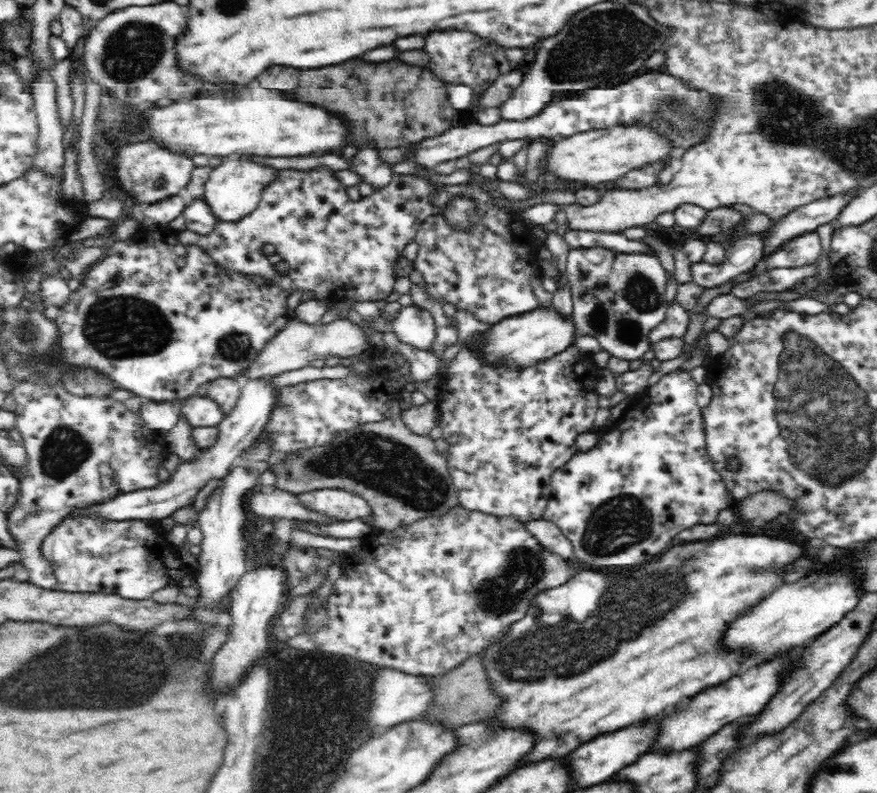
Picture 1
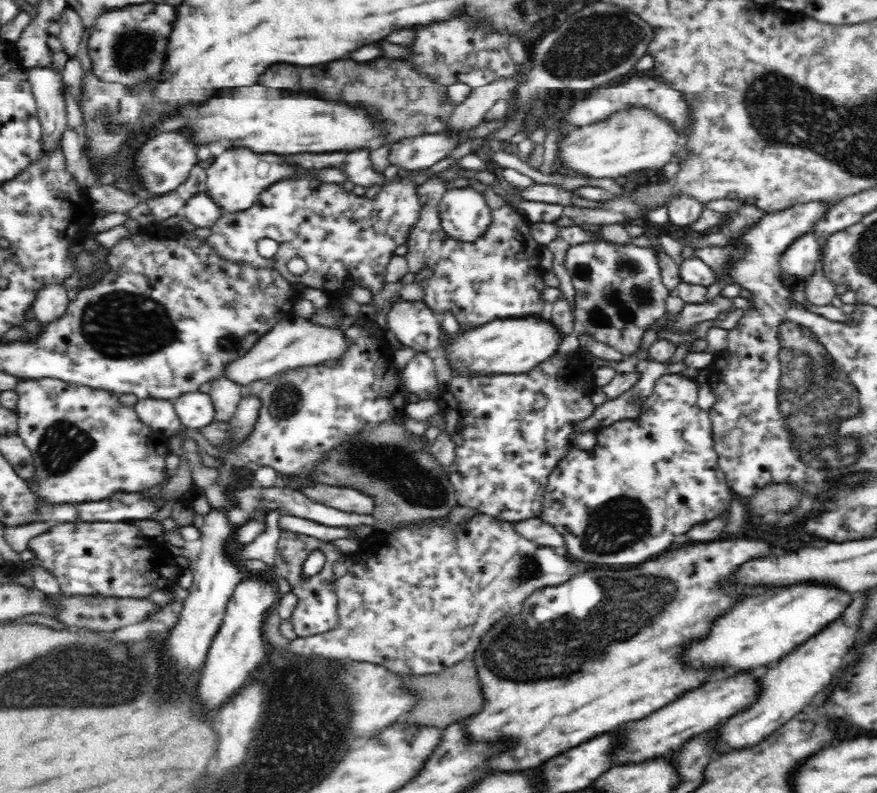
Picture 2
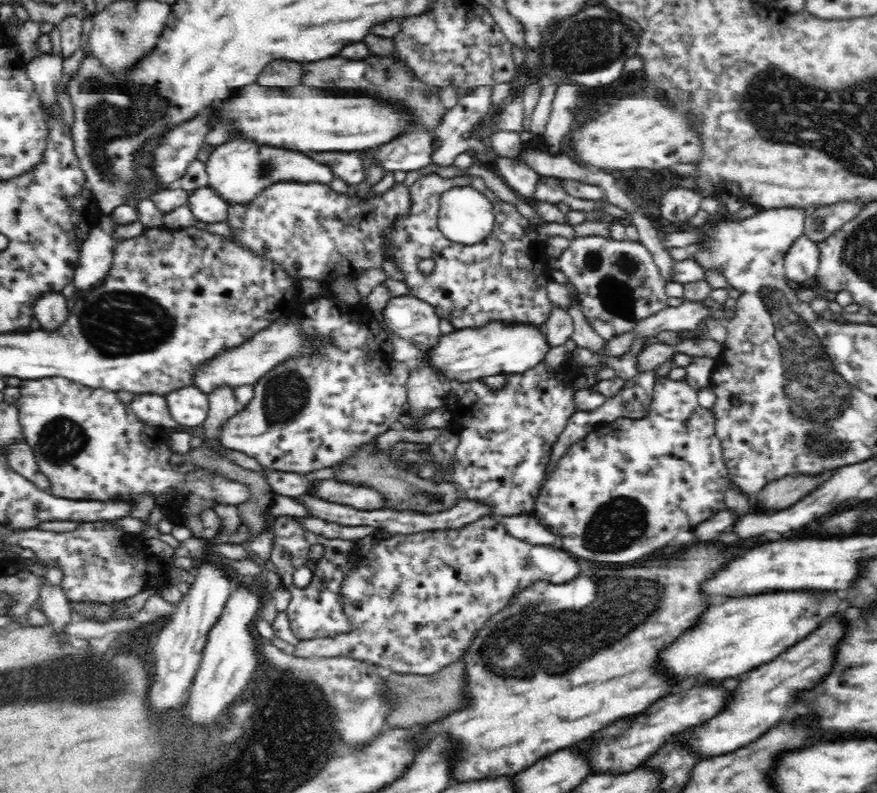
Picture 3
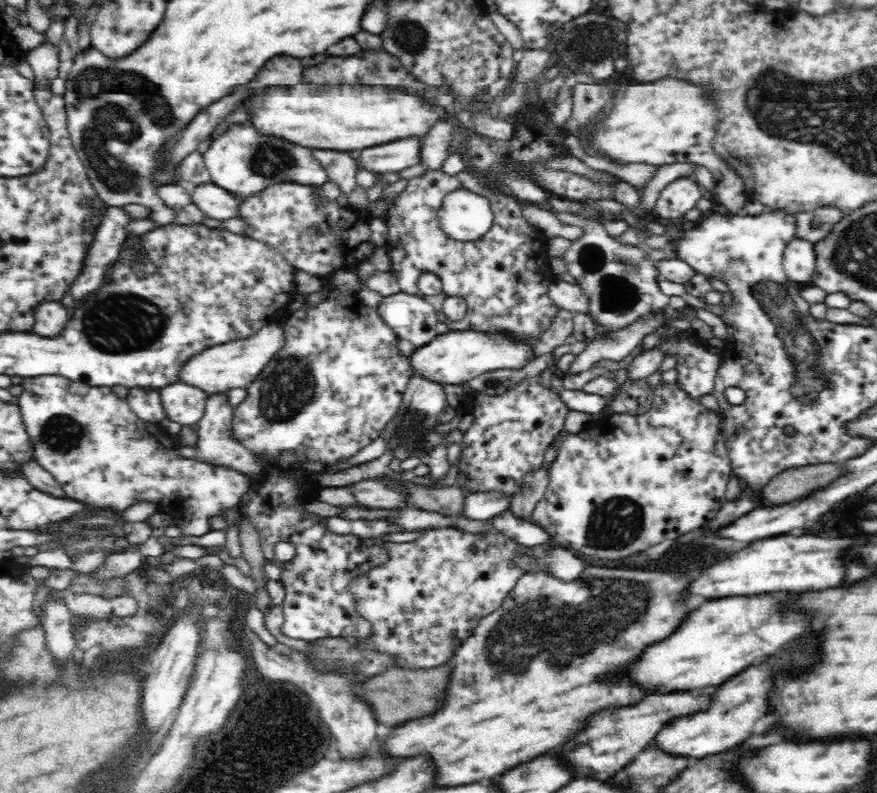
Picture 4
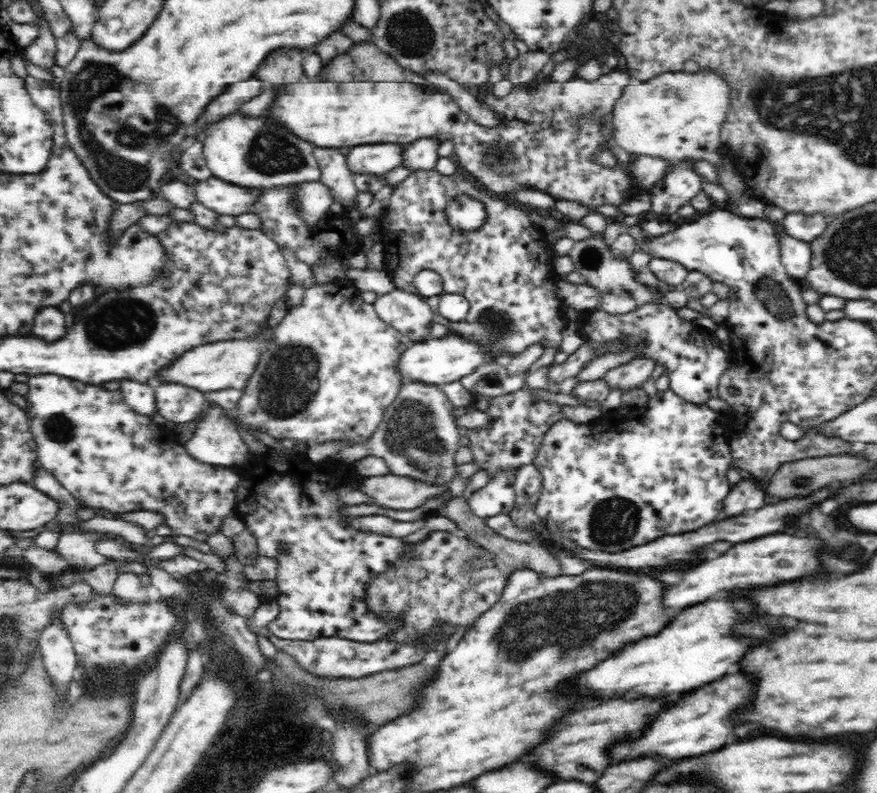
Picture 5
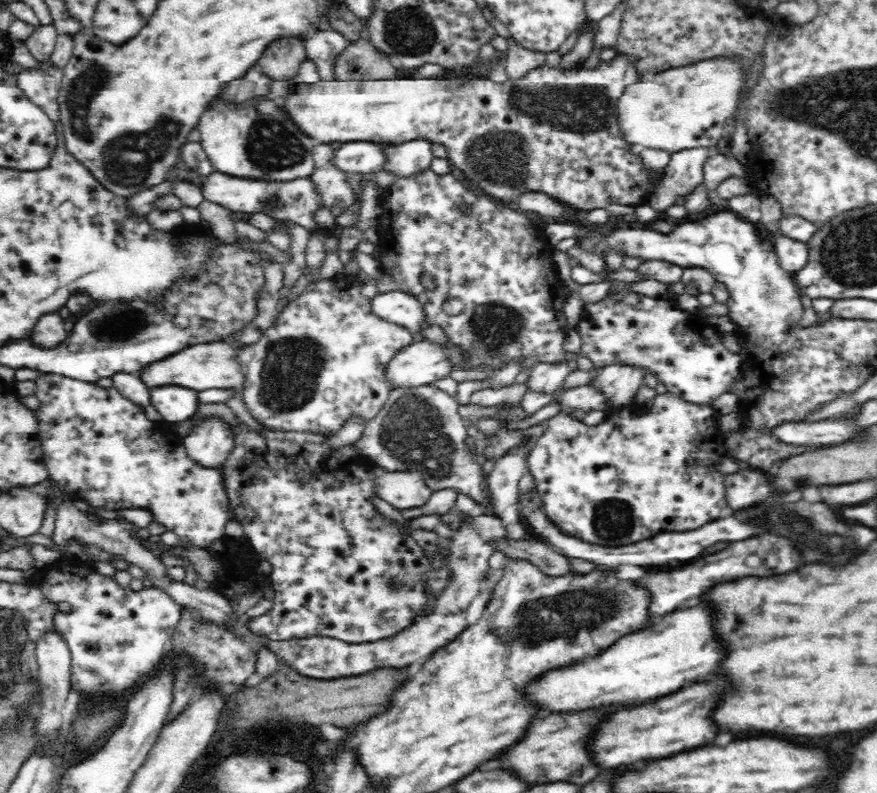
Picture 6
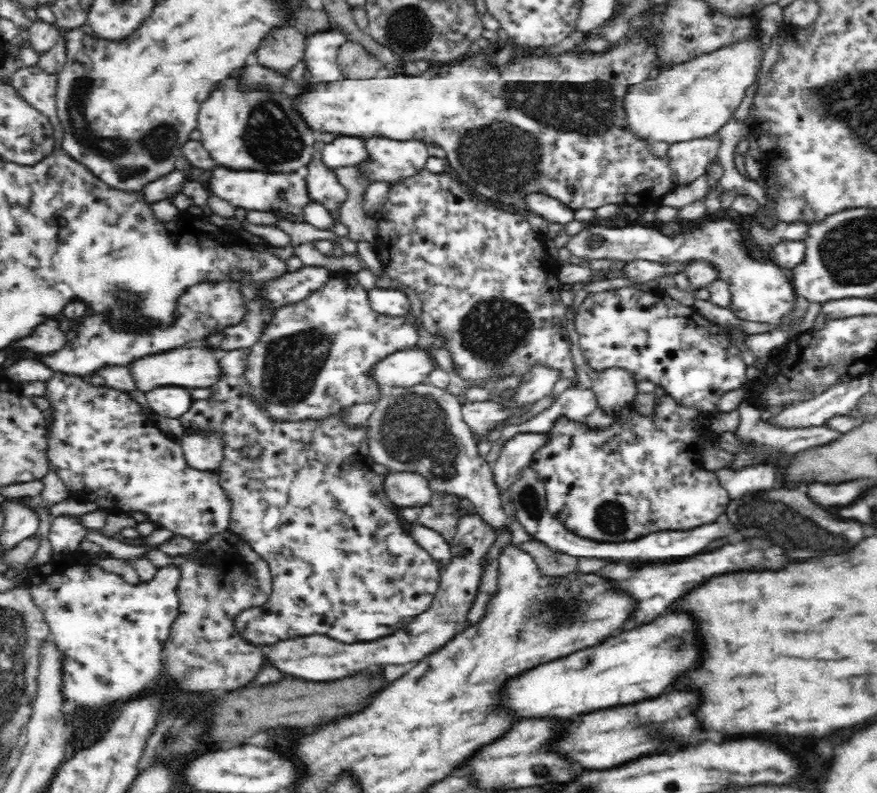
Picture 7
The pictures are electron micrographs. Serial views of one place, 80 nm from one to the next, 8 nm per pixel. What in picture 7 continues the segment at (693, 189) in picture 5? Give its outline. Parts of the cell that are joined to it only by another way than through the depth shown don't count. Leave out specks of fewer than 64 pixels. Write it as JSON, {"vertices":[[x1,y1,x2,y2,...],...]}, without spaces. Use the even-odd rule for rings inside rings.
{"vertices":[[716,135,705,139,694,139,669,146,670,168,679,186,692,184,706,173,708,164,716,157,720,139]]}

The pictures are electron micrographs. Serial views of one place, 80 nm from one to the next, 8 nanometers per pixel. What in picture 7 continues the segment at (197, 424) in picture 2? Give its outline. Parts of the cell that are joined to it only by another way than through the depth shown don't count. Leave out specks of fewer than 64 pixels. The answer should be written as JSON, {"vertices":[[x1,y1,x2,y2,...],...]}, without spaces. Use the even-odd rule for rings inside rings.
{"vertices":[[162,386,145,392,146,400,152,412,164,418,178,420,190,412,194,398,187,388,179,386]]}

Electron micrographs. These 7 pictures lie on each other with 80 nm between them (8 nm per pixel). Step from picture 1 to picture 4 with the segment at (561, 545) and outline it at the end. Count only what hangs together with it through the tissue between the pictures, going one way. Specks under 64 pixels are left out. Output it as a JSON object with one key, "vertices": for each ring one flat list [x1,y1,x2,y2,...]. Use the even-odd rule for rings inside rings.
{"vertices":[[504,511,491,519,493,527,504,534,504,536,513,539,518,545,526,547,536,547,544,545,552,540,541,526,538,526,528,518,517,517,512,511]]}

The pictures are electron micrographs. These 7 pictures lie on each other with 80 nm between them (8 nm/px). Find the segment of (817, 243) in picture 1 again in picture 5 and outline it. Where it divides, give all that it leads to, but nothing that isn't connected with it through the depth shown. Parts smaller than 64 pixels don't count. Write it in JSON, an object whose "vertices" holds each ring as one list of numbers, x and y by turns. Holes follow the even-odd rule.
{"vertices":[[782,235,779,238,781,263,785,266,786,274,792,279,804,280,811,269,812,251,809,242]]}

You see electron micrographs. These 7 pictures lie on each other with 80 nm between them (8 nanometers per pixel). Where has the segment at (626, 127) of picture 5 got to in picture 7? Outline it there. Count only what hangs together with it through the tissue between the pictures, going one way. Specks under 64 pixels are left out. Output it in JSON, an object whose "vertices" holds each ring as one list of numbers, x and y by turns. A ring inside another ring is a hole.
{"vertices":[[756,38,736,42,694,60,662,69,656,75,634,84,625,92,625,113,629,128,642,140,674,143,705,139,733,118,746,88,754,82,762,48]]}

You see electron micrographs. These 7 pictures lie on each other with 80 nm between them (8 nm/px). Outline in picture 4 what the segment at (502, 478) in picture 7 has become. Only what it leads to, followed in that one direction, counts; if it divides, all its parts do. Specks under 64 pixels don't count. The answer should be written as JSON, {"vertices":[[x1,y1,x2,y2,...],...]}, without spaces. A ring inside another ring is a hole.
{"vertices":[[496,491,470,493,461,499,464,501,462,515,473,524,493,519,500,512,508,511,510,507,508,497]]}

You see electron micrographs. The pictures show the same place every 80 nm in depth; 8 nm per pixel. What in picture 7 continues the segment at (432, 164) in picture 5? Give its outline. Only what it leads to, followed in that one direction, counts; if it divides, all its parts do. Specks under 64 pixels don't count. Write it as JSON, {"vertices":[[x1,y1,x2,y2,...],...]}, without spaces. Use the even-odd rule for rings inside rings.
{"vertices":[[386,136,362,139,368,158,358,168,366,173,372,183,394,183,414,176,425,168,431,157,424,141,390,140]]}

